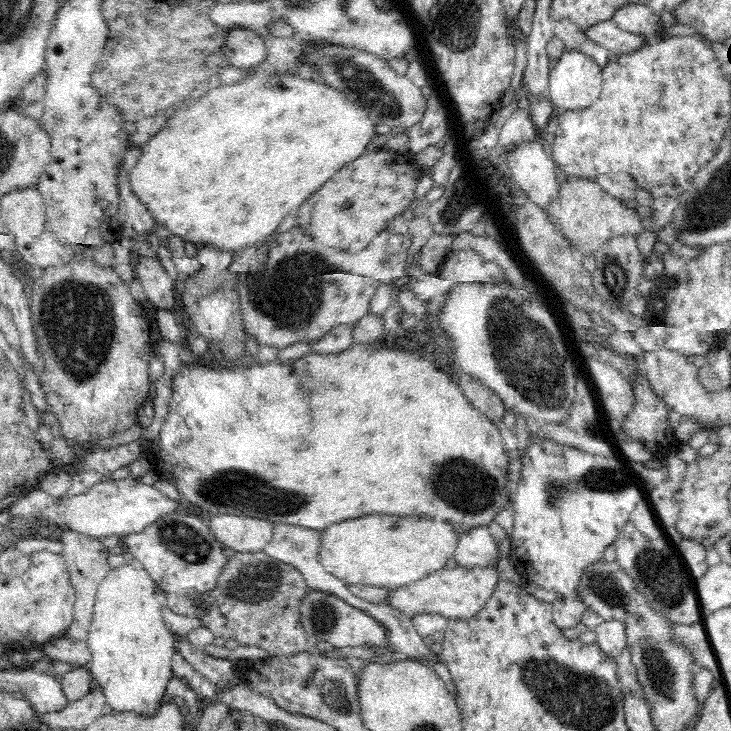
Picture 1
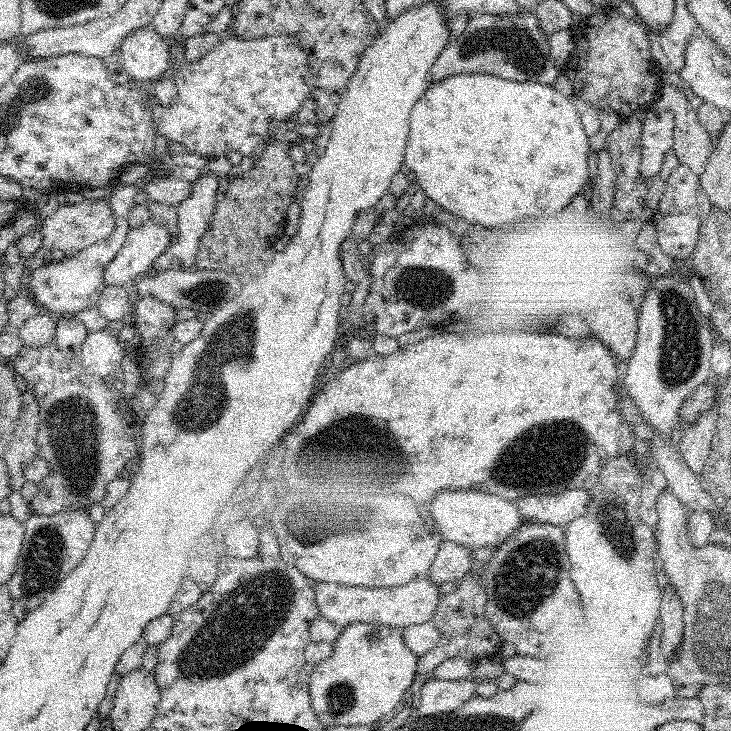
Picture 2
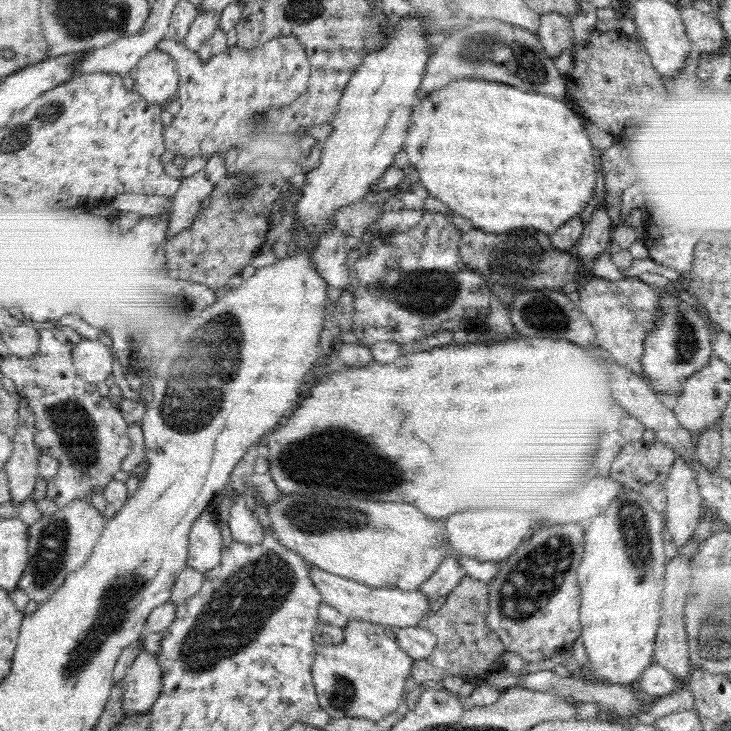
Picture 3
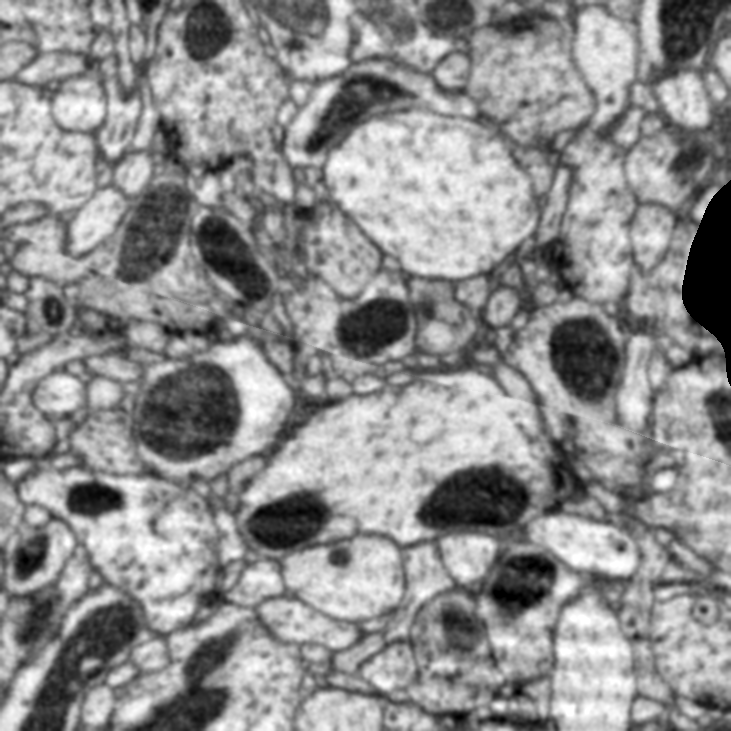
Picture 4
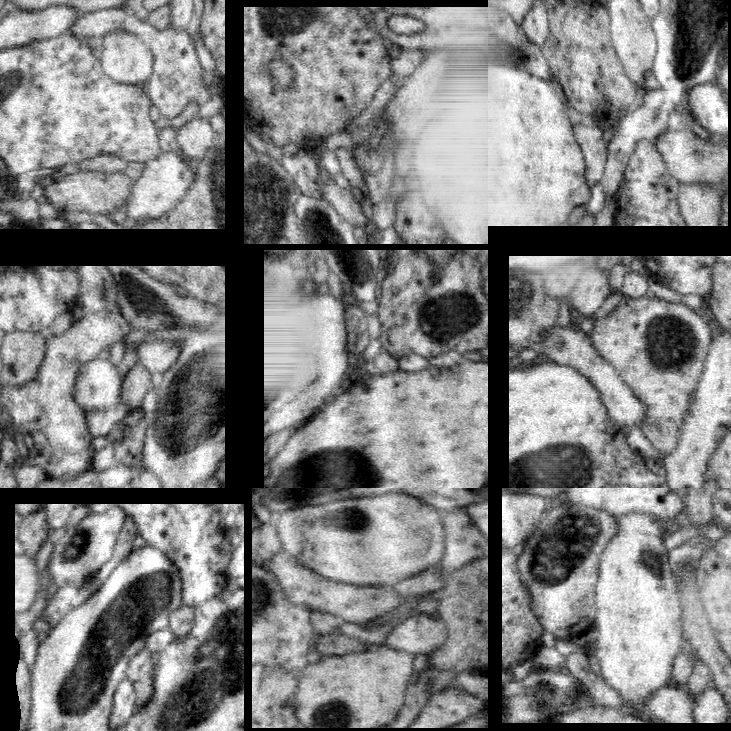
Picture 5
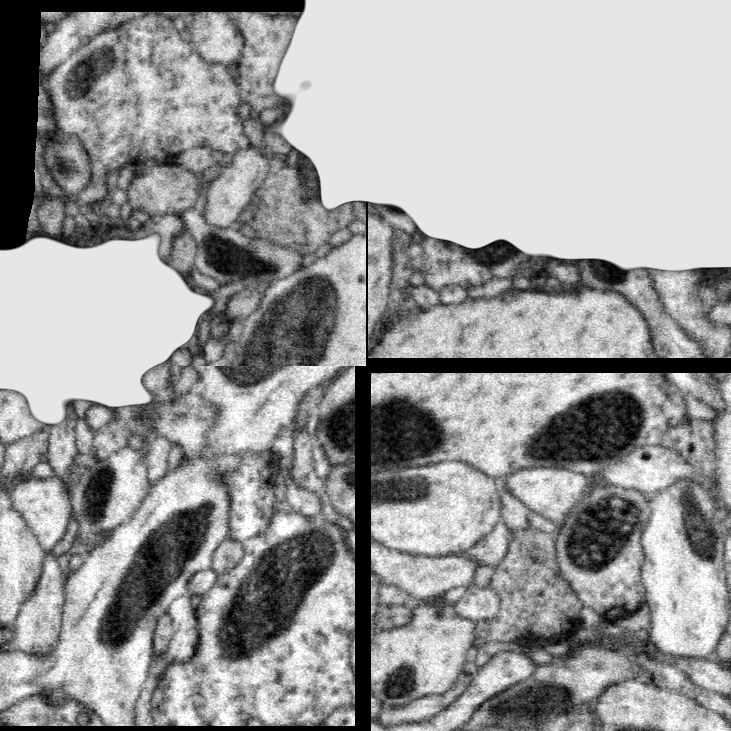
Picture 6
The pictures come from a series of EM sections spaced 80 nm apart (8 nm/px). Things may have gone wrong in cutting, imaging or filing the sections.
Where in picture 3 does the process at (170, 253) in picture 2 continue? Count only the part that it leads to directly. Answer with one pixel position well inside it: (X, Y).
(194, 189)

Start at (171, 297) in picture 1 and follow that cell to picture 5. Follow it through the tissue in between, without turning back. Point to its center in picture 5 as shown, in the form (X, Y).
(588, 296)

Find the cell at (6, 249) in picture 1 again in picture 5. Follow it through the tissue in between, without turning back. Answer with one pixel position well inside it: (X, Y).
(699, 206)

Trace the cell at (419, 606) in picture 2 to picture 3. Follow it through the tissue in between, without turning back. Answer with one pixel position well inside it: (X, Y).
(391, 607)

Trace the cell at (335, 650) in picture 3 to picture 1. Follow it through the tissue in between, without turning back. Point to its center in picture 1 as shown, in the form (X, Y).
(407, 710)

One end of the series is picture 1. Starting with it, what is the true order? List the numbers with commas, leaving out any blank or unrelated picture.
1, 4, 5, 6, 3, 2

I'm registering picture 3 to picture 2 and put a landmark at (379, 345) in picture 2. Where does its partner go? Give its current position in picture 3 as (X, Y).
(378, 352)

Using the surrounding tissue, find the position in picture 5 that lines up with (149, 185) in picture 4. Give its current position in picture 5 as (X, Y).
(214, 140)

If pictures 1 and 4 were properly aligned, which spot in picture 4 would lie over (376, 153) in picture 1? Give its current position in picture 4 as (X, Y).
(320, 203)

